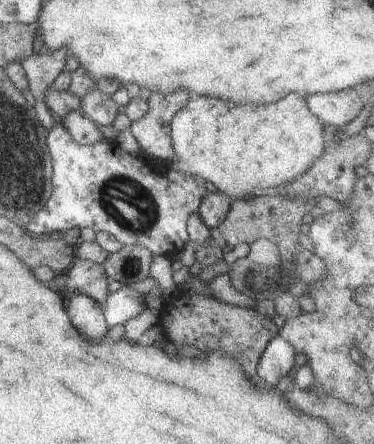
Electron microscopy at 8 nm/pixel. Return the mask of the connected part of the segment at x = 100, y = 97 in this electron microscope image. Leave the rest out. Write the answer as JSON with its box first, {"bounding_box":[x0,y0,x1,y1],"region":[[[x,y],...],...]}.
{"bounding_box":[80,88,120,126],"region":[[[90,88],[90,92],[80,98],[80,108],[80,112],[94,123],[108,126],[116,120],[120,105],[112,99],[112,95]]]}

